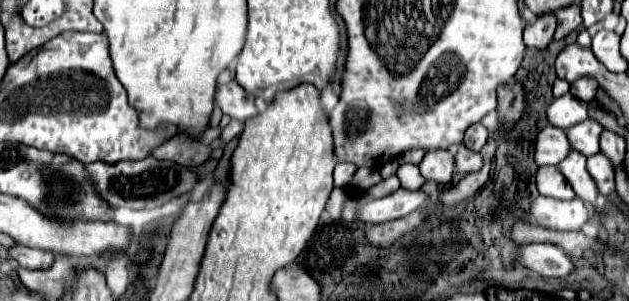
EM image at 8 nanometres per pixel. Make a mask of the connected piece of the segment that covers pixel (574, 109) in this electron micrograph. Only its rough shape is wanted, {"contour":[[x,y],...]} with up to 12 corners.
{"contour":[[571,93],[549,109],[551,125],[567,131],[589,119],[587,103]]}

